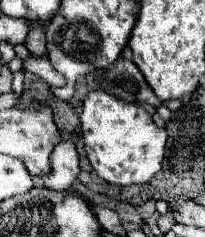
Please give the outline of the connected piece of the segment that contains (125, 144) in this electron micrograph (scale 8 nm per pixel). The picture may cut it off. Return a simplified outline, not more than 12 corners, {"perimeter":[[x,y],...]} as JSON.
{"perimeter":[[91,91],[87,157],[113,185],[147,183],[165,129],[137,103]]}

